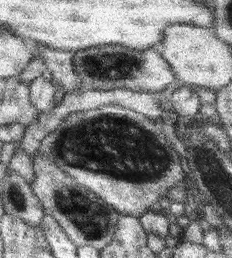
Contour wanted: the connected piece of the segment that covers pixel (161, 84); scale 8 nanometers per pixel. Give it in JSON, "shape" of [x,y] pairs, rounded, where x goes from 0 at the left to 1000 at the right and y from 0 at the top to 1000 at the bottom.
{"shape":[[[427,174],[388,194],[336,198],[319,221],[319,248],[336,295],[379,345],[556,341],[586,357],[642,357],[655,368],[681,368],[767,306],[737,248],[698,209],[681,209],[668,186],[595,198],[517,174]]]}

